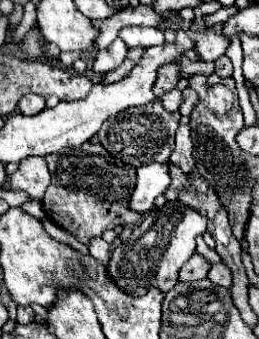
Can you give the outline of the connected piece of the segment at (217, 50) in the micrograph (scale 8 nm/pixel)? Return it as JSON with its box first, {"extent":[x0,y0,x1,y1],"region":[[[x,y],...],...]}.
{"extent":[178,20,230,61],"region":[[[181,20],[178,24],[178,28],[184,29],[190,39],[196,43],[196,51],[200,55],[202,61],[216,61],[218,57],[222,57],[226,53],[226,49],[230,47],[230,39],[214,33],[212,29],[208,29],[206,33],[192,33],[190,27],[192,27],[193,21]]]}

